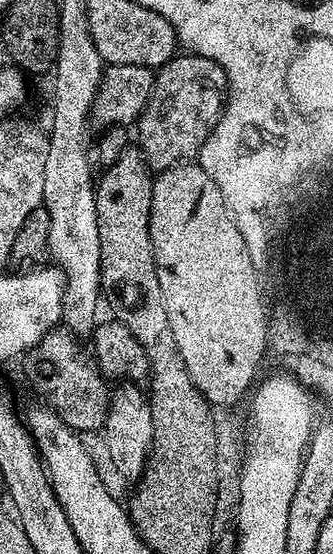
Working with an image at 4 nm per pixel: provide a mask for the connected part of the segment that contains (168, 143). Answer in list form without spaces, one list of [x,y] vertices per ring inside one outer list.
[[[177,54],[164,63],[156,72],[156,81],[144,112],[134,125],[135,139],[136,136],[140,139],[138,148],[148,167],[153,170],[159,170],[159,168],[172,170],[181,162],[199,157],[202,146],[208,140],[208,135],[218,126],[220,115],[224,113],[229,91],[227,74],[222,70],[222,66],[218,66],[218,62],[210,58]]]

